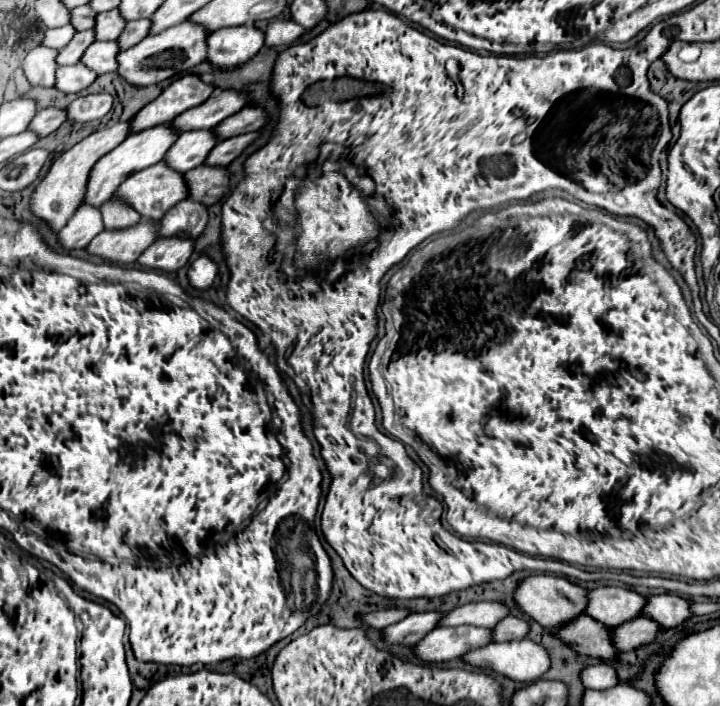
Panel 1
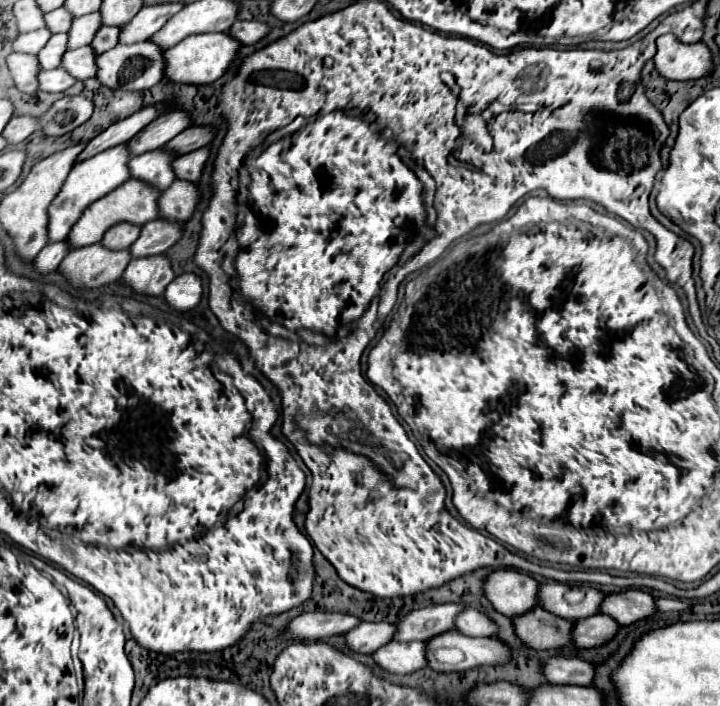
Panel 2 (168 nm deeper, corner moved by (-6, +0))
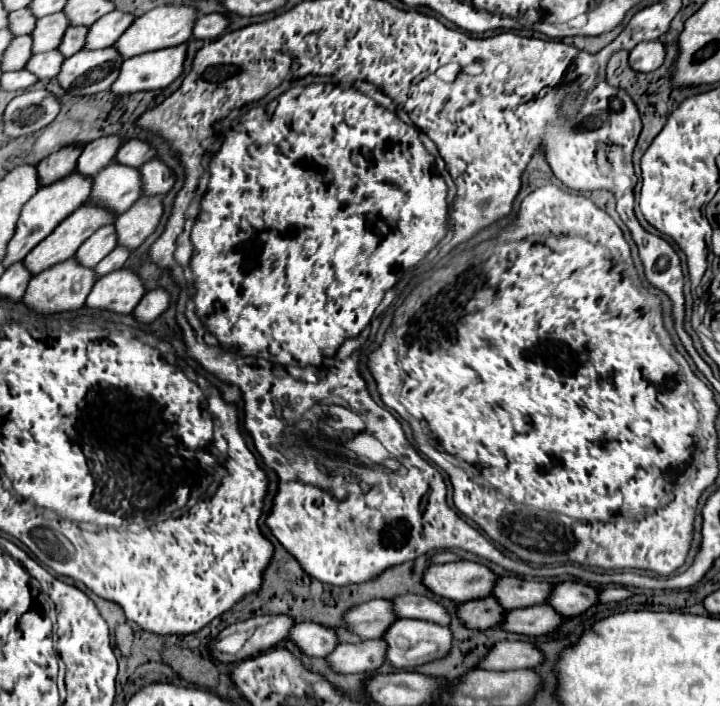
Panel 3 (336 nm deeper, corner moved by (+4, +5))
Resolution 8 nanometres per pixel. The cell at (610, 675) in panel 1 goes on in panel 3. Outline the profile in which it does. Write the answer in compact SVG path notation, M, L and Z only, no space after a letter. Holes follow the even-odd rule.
M500 642L490 654L484 658L480 668L484 670L520 670L520 668L536 668L546 662L542 650L528 642Z

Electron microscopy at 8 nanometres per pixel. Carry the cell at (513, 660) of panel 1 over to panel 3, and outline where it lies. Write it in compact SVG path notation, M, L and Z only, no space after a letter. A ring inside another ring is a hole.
M406 618L396 620L388 628L384 640L388 642L386 658L394 668L416 668L416 666L422 666L422 664L428 664L428 662L434 662L434 660L442 660L452 650L450 628L428 622L428 620L406 620Z

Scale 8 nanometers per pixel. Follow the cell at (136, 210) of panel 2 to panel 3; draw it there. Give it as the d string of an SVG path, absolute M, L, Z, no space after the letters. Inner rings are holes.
M82 204L80 210L74 210L64 222L60 222L60 226L56 226L48 238L44 238L44 242L36 246L36 250L32 250L32 254L28 254L28 258L24 258L26 268L32 274L38 274L62 262L64 258L74 256L78 246L84 244L88 236L92 236L100 226L114 220L116 214L108 214L104 206Z

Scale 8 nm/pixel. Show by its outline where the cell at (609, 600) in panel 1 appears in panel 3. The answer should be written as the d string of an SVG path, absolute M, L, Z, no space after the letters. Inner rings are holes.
M502 576L498 578L492 596L506 610L514 610L516 606L538 606L544 604L544 598L548 598L548 586L554 584L524 580L518 576Z

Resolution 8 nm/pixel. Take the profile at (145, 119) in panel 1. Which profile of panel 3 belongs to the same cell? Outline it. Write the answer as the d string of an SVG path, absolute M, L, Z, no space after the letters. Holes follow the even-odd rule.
M80 146L80 150L58 150L56 154L52 154L52 158L44 158L38 164L40 184L46 186L46 184L52 184L52 182L68 176L76 168L76 160L78 160L80 152L82 152L82 146Z

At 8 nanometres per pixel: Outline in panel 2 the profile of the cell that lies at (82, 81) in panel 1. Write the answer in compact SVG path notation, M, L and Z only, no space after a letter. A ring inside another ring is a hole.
M60 67L54 71L42 71L38 73L36 79L38 79L38 91L46 93L60 93L76 83L76 79L70 79L70 75L66 75L66 71L62 71Z

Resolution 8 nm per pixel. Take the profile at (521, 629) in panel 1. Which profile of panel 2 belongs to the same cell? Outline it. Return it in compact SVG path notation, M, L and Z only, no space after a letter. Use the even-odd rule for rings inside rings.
M468 607L464 611L460 611L456 617L454 617L454 625L460 633L464 635L470 635L470 637L492 637L498 627L494 621L490 621L484 613Z

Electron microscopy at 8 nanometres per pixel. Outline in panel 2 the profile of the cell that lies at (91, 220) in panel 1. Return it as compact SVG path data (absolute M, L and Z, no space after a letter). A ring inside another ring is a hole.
M68 241L46 245L46 247L34 257L34 261L32 261L34 271L40 273L40 275L48 275L48 273L52 273L52 271L60 265L62 257L68 255L68 251L70 251L70 249L68 249Z

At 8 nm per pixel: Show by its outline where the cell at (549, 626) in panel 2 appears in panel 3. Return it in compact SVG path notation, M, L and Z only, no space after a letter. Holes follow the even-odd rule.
M492 596L464 602L458 606L458 616L462 618L462 622L468 628L478 628L478 630L498 628L496 622L500 622L500 614L504 614L504 608Z

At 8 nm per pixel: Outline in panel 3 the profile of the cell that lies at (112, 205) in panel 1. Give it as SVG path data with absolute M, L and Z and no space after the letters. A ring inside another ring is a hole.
M102 226L98 228L76 252L76 260L84 266L94 268L104 256L108 256L116 248L116 228Z

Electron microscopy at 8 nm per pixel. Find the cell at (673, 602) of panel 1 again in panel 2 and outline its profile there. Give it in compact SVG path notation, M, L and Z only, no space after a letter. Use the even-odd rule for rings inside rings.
M638 589L608 593L600 603L600 613L612 617L620 625L630 625L642 617L652 615L654 611L656 611L654 597Z

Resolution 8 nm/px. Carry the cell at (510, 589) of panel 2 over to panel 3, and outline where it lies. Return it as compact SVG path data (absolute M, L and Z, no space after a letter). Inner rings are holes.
M458 560L450 564L432 564L424 574L424 584L438 596L454 602L470 602L492 596L496 574L484 564Z

